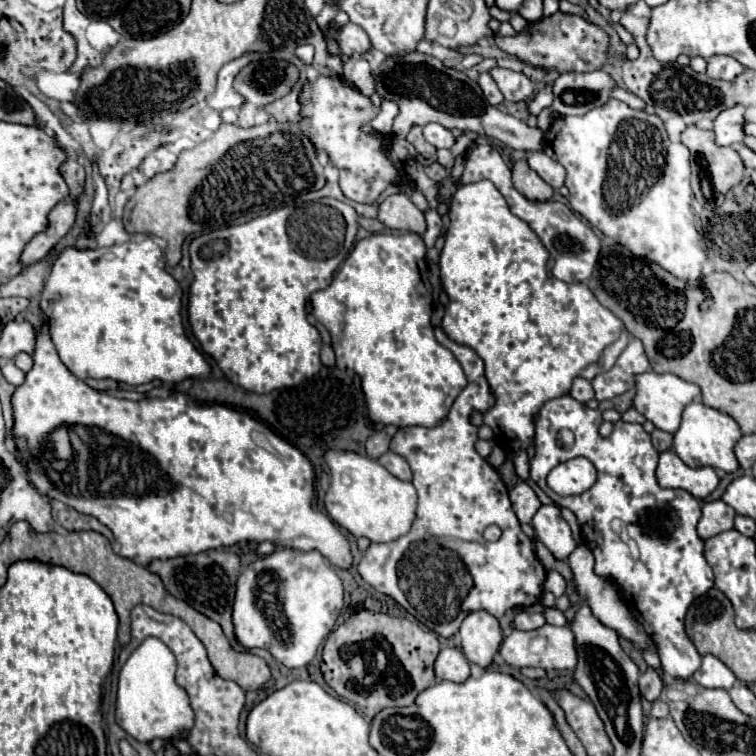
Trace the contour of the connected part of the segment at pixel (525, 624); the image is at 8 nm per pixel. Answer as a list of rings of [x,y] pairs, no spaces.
[[[521,610],[521,612],[515,616],[515,628],[521,628],[521,630],[539,628],[541,624],[543,624],[543,616],[541,616],[541,614],[529,614],[529,612]]]

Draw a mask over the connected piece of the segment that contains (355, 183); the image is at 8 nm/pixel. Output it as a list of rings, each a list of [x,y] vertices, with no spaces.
[[[319,76],[317,82],[305,84],[305,88],[301,92],[301,104],[303,104],[301,114],[305,118],[311,118],[309,138],[315,144],[315,148],[327,152],[329,160],[339,168],[339,172],[341,172],[339,184],[347,198],[357,200],[357,202],[367,202],[369,194],[359,192],[363,186],[373,184],[373,188],[381,194],[387,188],[387,182],[397,180],[397,170],[391,166],[391,162],[381,152],[385,138],[381,134],[369,136],[359,130],[363,122],[369,122],[377,114],[377,108],[369,102],[367,96],[363,96],[353,86],[349,86],[343,78]]]

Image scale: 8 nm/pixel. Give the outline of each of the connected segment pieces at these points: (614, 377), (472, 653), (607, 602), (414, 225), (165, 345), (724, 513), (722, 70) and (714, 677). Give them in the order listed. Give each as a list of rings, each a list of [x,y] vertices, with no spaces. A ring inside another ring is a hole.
[[[631,338],[627,348],[621,352],[617,362],[613,364],[613,368],[607,372],[601,372],[599,376],[591,380],[595,398],[601,402],[601,400],[609,400],[623,394],[625,390],[633,386],[633,376],[649,368],[651,366],[643,350],[643,342],[639,338]]]
[[[483,610],[467,614],[459,628],[459,636],[465,658],[483,668],[487,668],[493,662],[493,656],[503,640],[497,618]]]
[[[581,544],[575,548],[575,552],[571,552],[571,556],[567,558],[571,570],[573,570],[573,582],[577,584],[577,594],[589,604],[591,612],[609,628],[617,630],[619,636],[631,640],[633,644],[637,644],[639,648],[647,648],[649,644],[653,644],[647,636],[647,632],[643,632],[643,626],[637,622],[637,618],[633,616],[633,612],[623,604],[621,596],[619,596],[619,590],[617,590],[617,584],[613,584],[611,580],[603,580],[601,576],[595,576],[593,572],[593,554],[591,550]]]
[[[403,192],[387,196],[379,204],[377,218],[379,218],[379,222],[383,222],[387,228],[393,228],[393,230],[411,230],[417,234],[425,232],[423,212],[417,210],[417,206],[411,202],[411,198],[405,196]]]
[[[151,236],[131,238],[123,244],[107,248],[65,248],[53,262],[45,278],[39,308],[49,324],[51,338],[57,346],[63,364],[81,380],[85,378],[111,378],[125,384],[147,384],[161,380],[167,384],[185,378],[201,378],[209,374],[209,364],[189,342],[181,322],[181,286],[163,268],[163,250]]]
[[[723,500],[705,502],[697,532],[703,540],[713,538],[713,536],[717,536],[725,530],[731,530],[733,528],[733,518],[735,518],[735,510],[729,504],[725,504]]]
[[[711,56],[707,60],[707,76],[719,80],[733,80],[745,68],[731,56]]]
[[[705,654],[701,668],[693,674],[693,678],[703,686],[703,688],[731,688],[735,684],[733,672],[713,654]]]

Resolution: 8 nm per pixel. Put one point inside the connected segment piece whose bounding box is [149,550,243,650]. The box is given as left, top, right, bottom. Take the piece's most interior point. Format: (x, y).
(206, 581)

